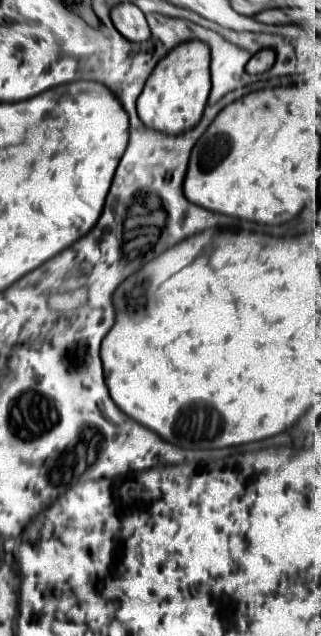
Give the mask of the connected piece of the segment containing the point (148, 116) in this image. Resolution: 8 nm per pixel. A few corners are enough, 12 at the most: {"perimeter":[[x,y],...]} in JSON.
{"perimeter":[[209,45],[173,47],[137,101],[141,121],[179,135],[211,91]]}

